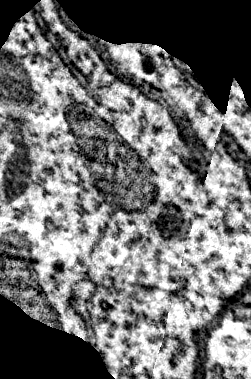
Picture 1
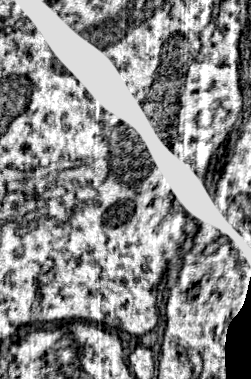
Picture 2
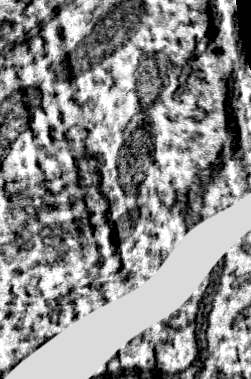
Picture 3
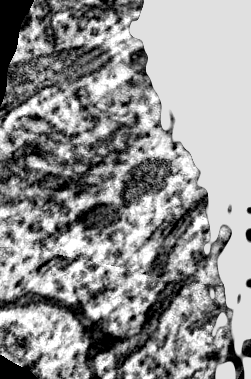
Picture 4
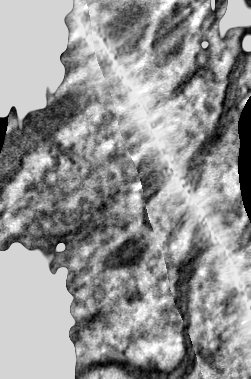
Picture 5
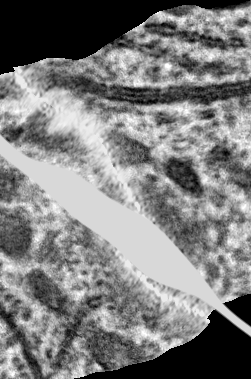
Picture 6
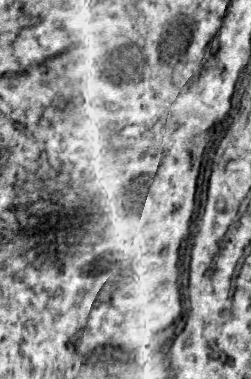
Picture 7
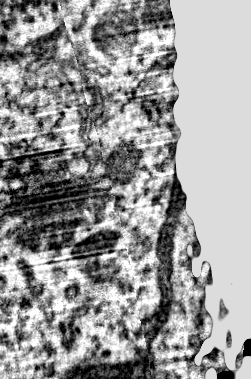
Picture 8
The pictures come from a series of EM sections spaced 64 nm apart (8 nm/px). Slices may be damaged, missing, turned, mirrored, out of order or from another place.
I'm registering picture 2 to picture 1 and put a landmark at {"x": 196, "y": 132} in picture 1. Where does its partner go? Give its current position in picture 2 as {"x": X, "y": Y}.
{"x": 241, "y": 151}

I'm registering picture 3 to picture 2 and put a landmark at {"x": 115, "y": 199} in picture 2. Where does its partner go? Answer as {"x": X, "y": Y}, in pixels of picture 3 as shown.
{"x": 127, "y": 205}

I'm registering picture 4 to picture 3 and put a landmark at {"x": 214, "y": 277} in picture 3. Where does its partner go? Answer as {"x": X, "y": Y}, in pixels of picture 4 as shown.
{"x": 158, "y": 269}

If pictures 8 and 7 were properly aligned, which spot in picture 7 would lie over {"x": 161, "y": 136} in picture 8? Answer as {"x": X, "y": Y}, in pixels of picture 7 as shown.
{"x": 181, "y": 146}

